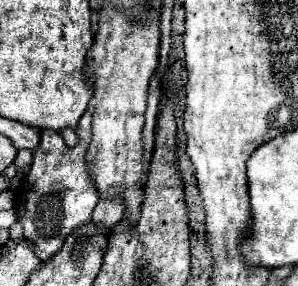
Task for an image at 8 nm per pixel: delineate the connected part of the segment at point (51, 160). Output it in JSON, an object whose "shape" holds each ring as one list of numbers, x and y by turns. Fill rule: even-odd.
{"shape":[[86,112,80,118,76,134,78,144,74,148,68,148,58,132,44,130,40,134,40,144,34,150,30,172,26,174,20,190,16,192,16,212,24,228,24,238,28,242,34,242,36,256,42,262,62,248,66,236,76,226,88,224,92,220,92,210,98,202,96,186,92,186,92,174,88,174,88,162,86,162,88,142,92,140,92,112]]}

